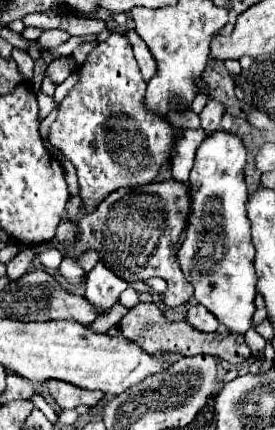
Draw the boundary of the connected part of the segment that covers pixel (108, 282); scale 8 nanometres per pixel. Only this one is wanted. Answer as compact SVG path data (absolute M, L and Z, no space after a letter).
M99 261L85 277L85 297L89 303L93 303L99 311L109 311L117 301L119 295L129 287L127 281L121 281L121 277L117 277L115 273L111 273L109 267L103 265L103 261Z

